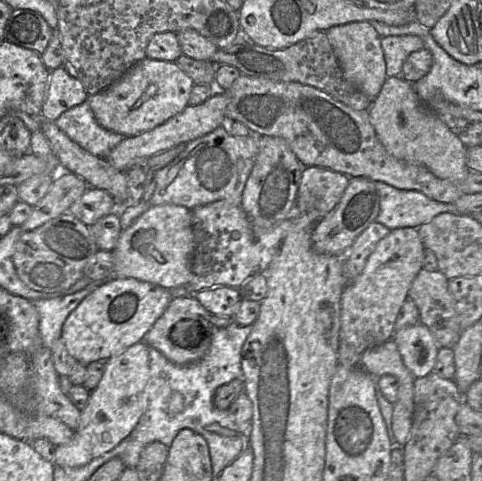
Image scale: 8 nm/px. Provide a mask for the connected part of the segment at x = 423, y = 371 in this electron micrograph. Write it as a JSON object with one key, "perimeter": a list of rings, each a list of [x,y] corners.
{"perimeter":[[[418,322],[397,330],[392,340],[397,346],[405,367],[415,379],[433,372],[439,348],[425,325]]]}

